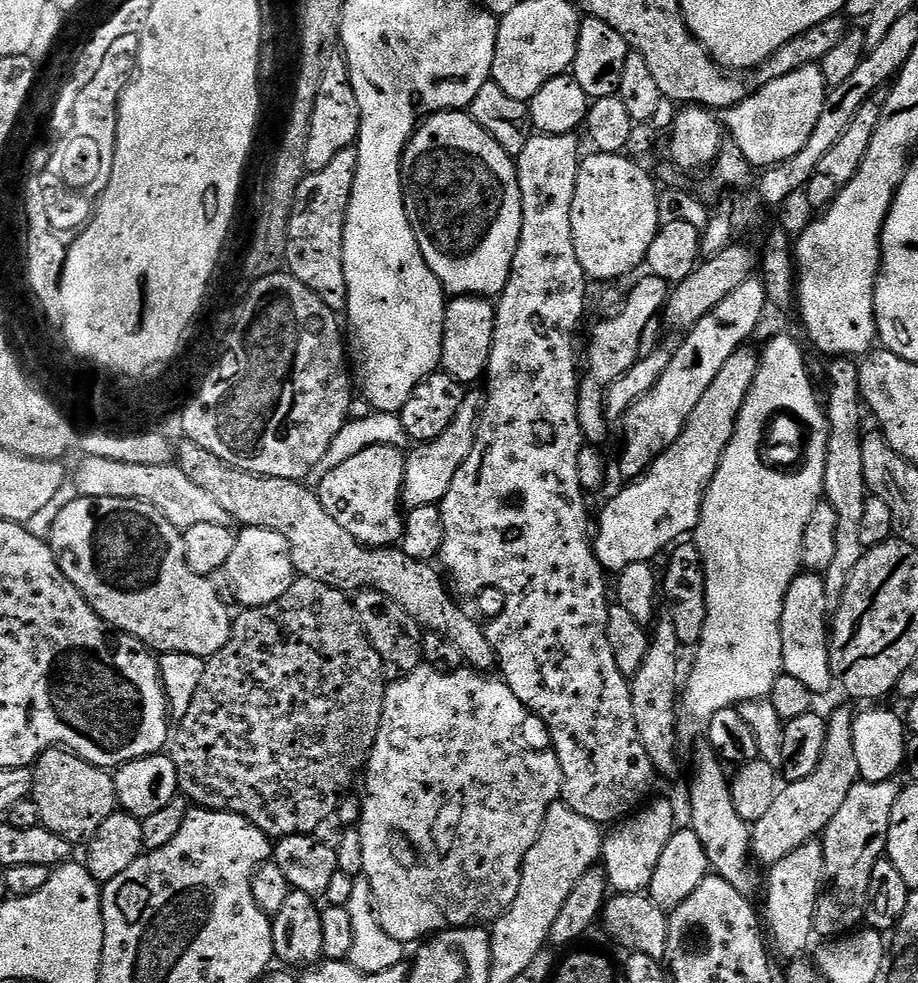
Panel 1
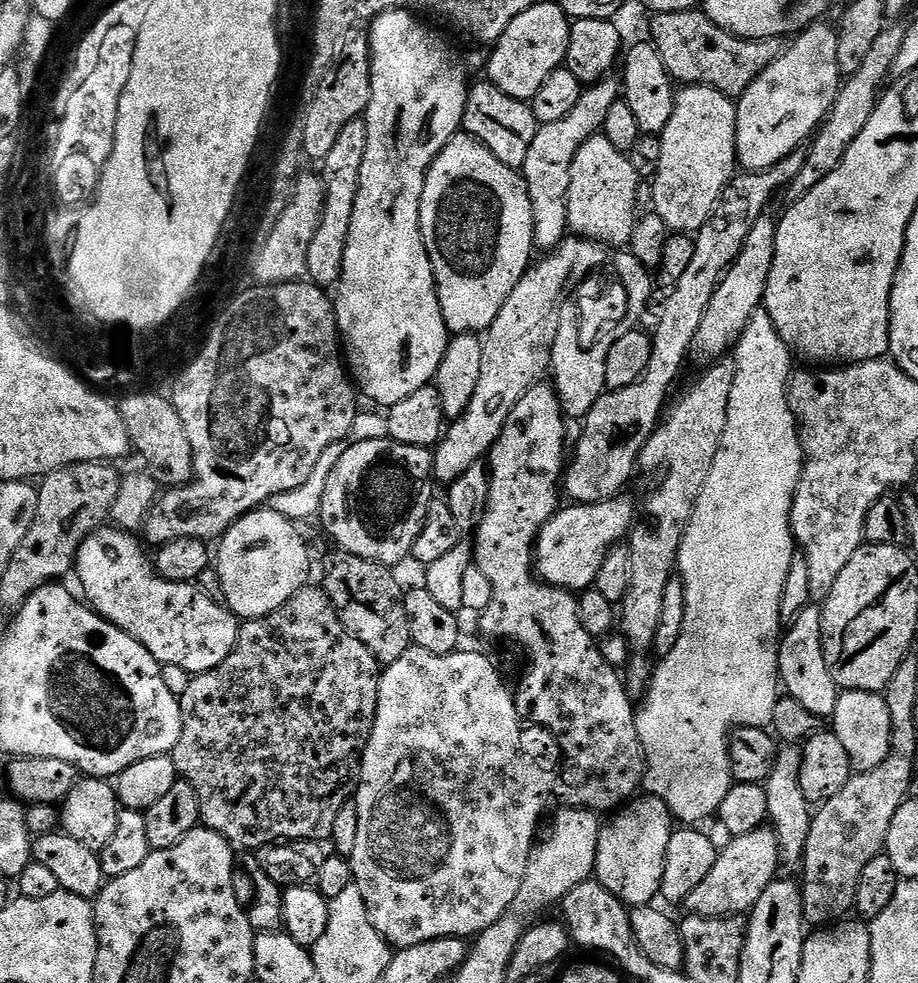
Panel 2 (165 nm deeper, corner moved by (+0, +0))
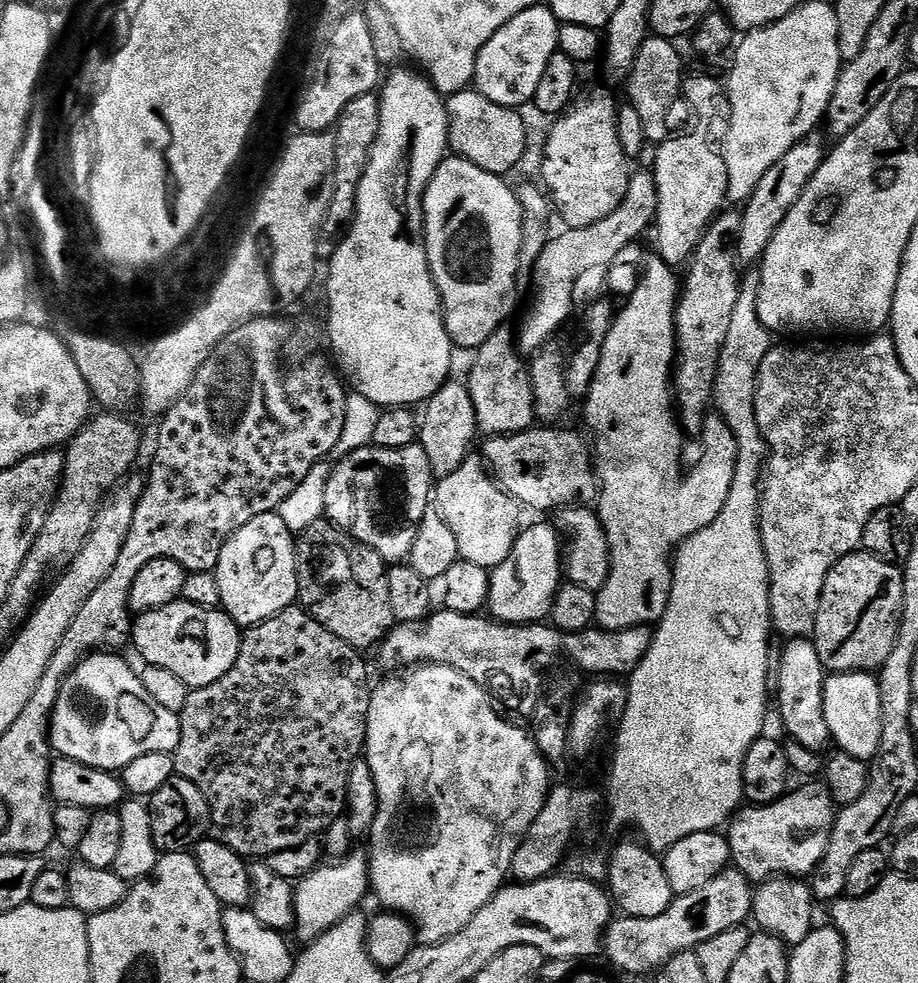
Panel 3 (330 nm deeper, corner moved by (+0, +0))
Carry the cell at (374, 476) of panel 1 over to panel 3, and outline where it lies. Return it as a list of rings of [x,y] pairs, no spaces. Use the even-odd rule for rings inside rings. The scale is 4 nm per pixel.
[[[417,442],[406,446],[405,448],[377,448],[375,446],[367,446],[360,448],[354,453],[350,453],[349,456],[343,457],[339,461],[341,464],[333,467],[328,475],[328,481],[326,482],[325,492],[325,510],[324,516],[331,521],[335,527],[340,528],[344,532],[349,532],[359,544],[364,544],[368,548],[373,548],[378,555],[386,562],[404,562],[409,559],[414,550],[414,538],[418,538],[418,526],[422,522],[422,518],[426,514],[426,510],[430,506],[430,501],[434,496],[434,475],[428,459],[426,450],[423,446]]]

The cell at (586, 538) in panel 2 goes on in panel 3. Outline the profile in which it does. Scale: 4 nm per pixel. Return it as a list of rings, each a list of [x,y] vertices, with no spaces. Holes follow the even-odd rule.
[[[532,524],[529,528],[527,525],[514,542],[509,557],[491,569],[492,581],[486,605],[491,619],[502,624],[534,624],[549,619],[552,602],[556,599],[556,591],[562,583],[562,536],[557,532],[548,524]]]

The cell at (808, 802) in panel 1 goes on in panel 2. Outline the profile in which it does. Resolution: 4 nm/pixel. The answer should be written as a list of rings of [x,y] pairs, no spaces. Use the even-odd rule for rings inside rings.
[[[761,826],[756,831],[737,836],[727,841],[729,844],[719,849],[714,870],[702,878],[702,883],[684,899],[683,907],[693,916],[713,918],[736,918],[751,913],[752,907],[762,898],[766,886],[777,879],[780,858],[780,842],[771,827]]]

